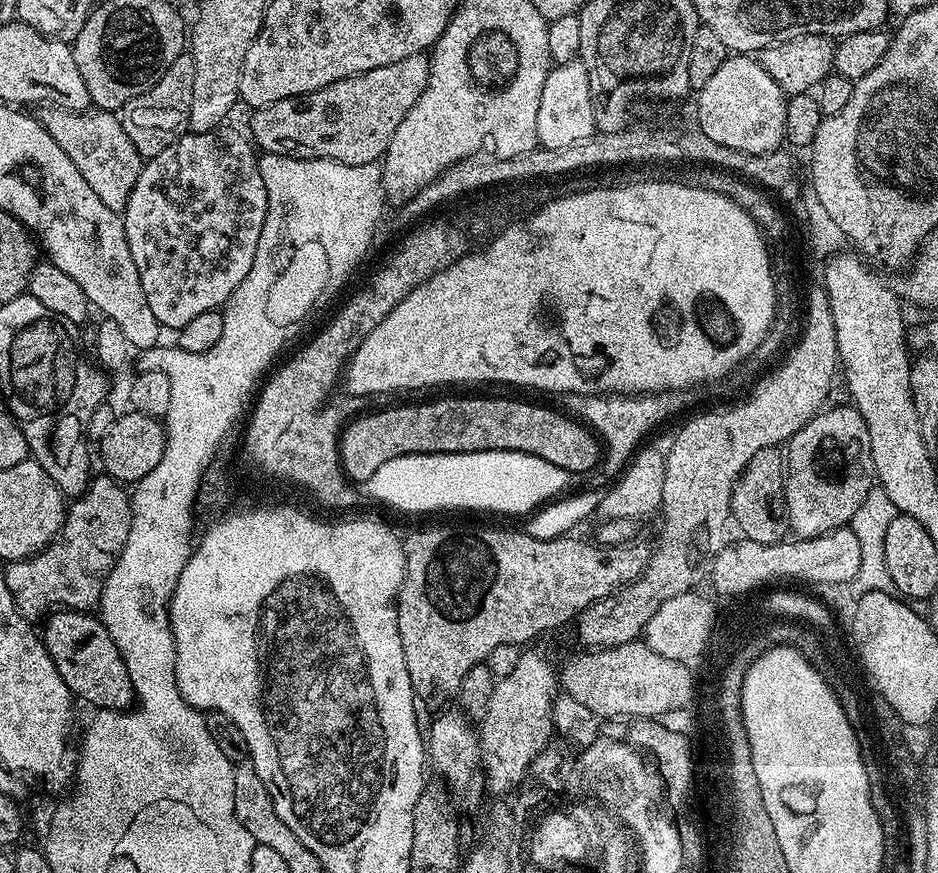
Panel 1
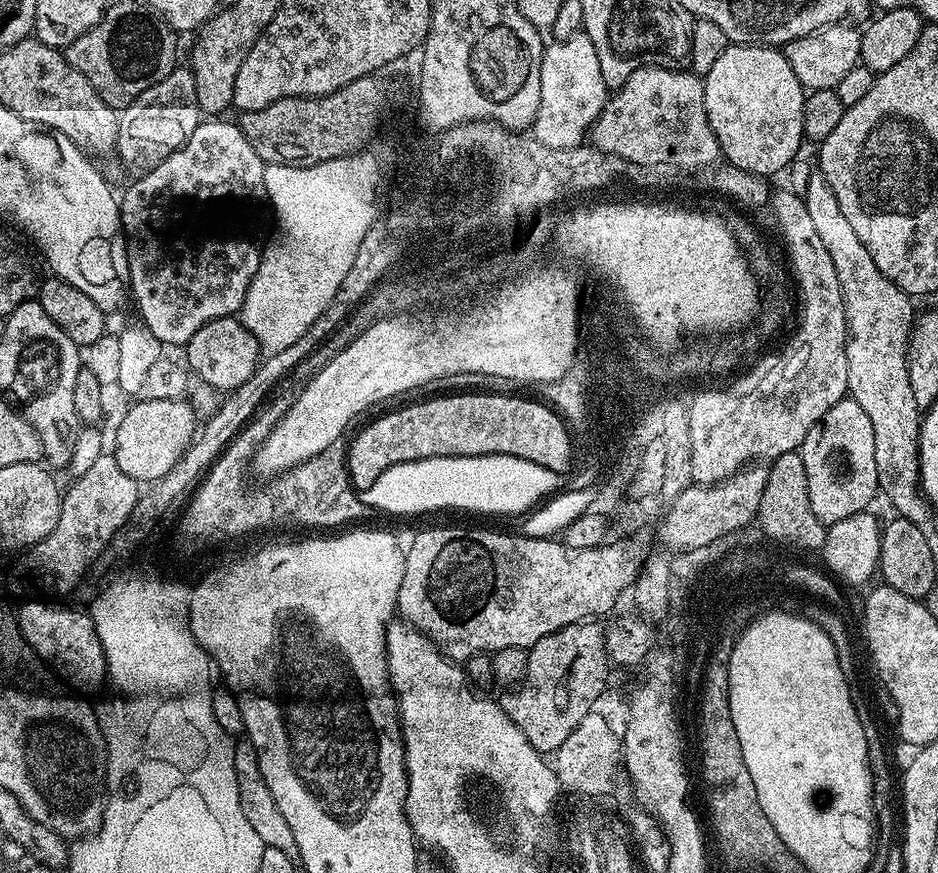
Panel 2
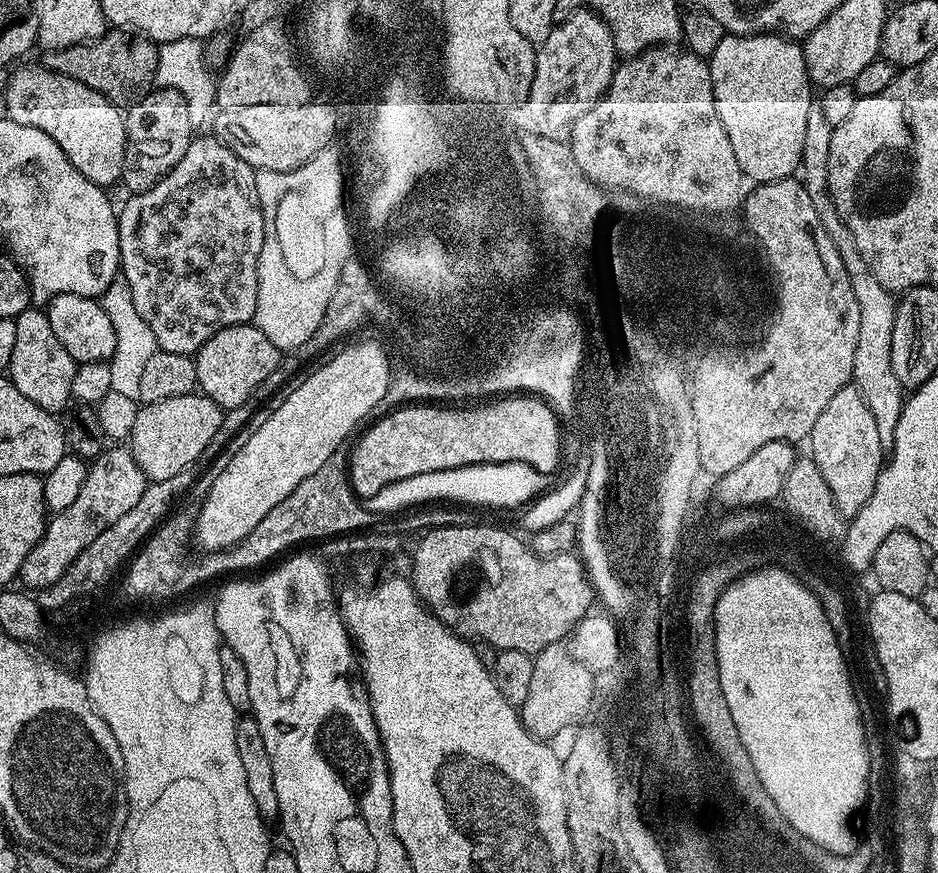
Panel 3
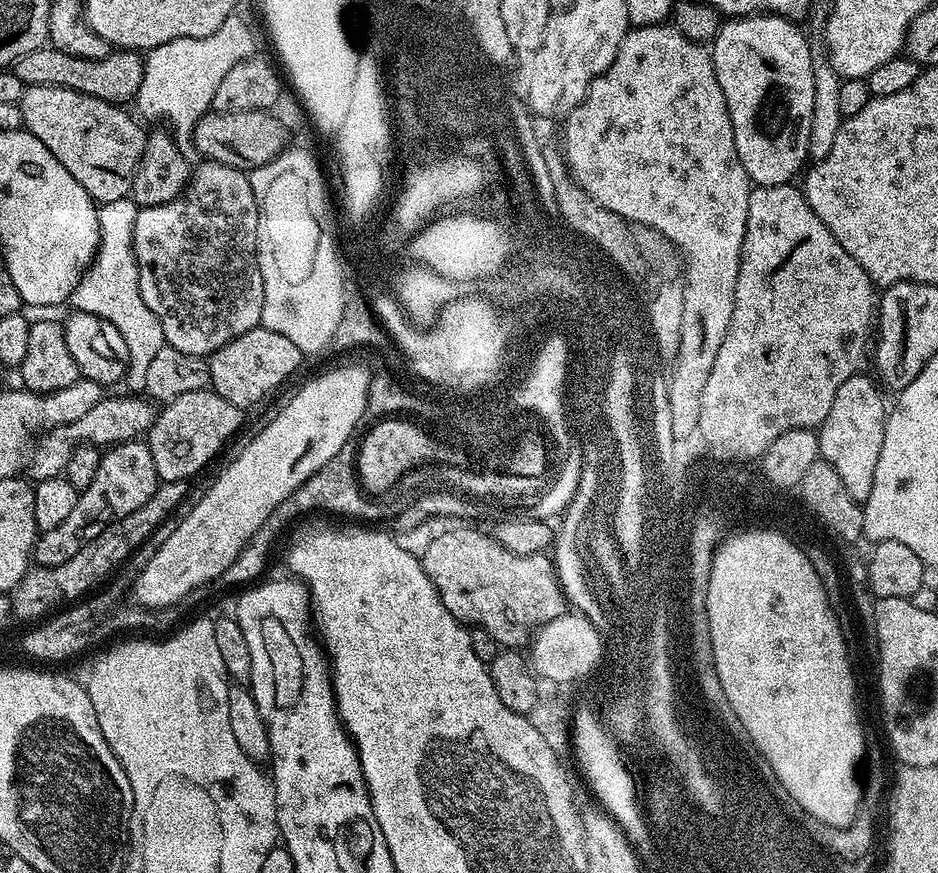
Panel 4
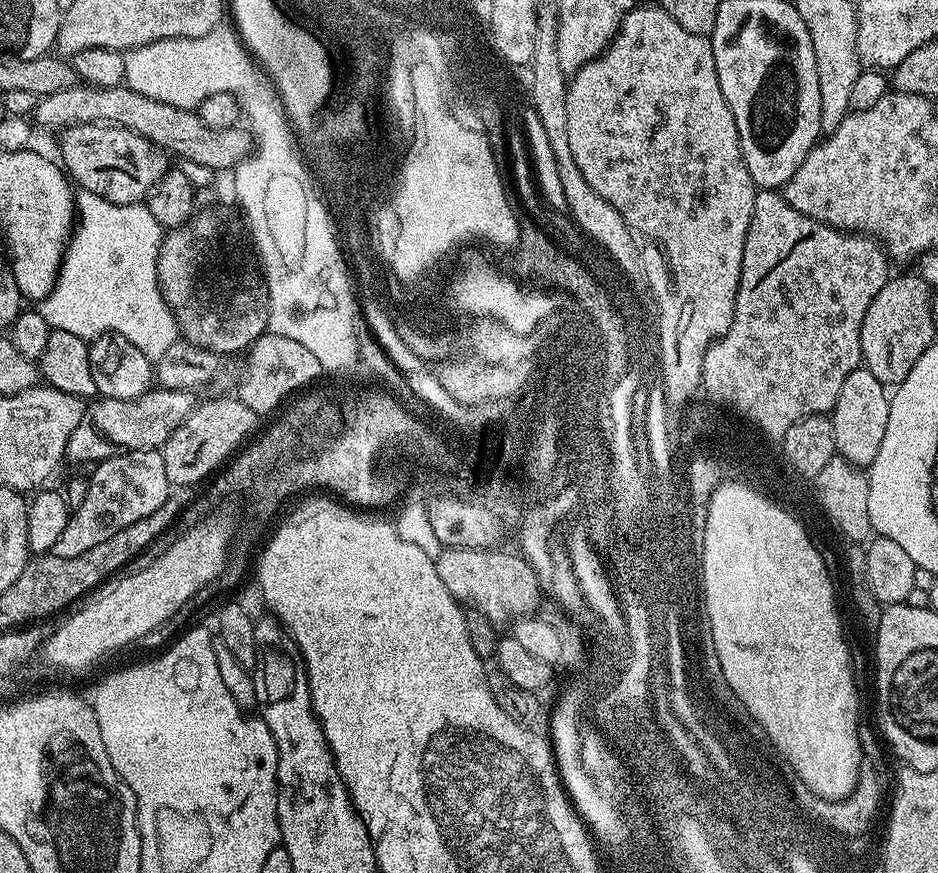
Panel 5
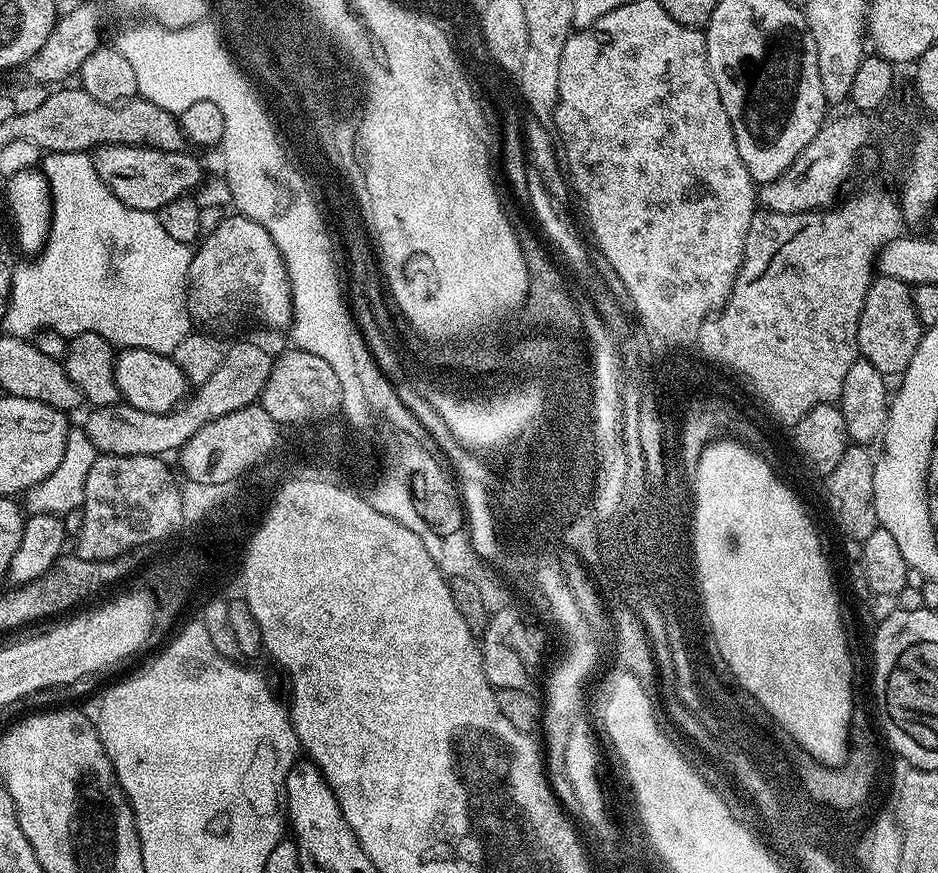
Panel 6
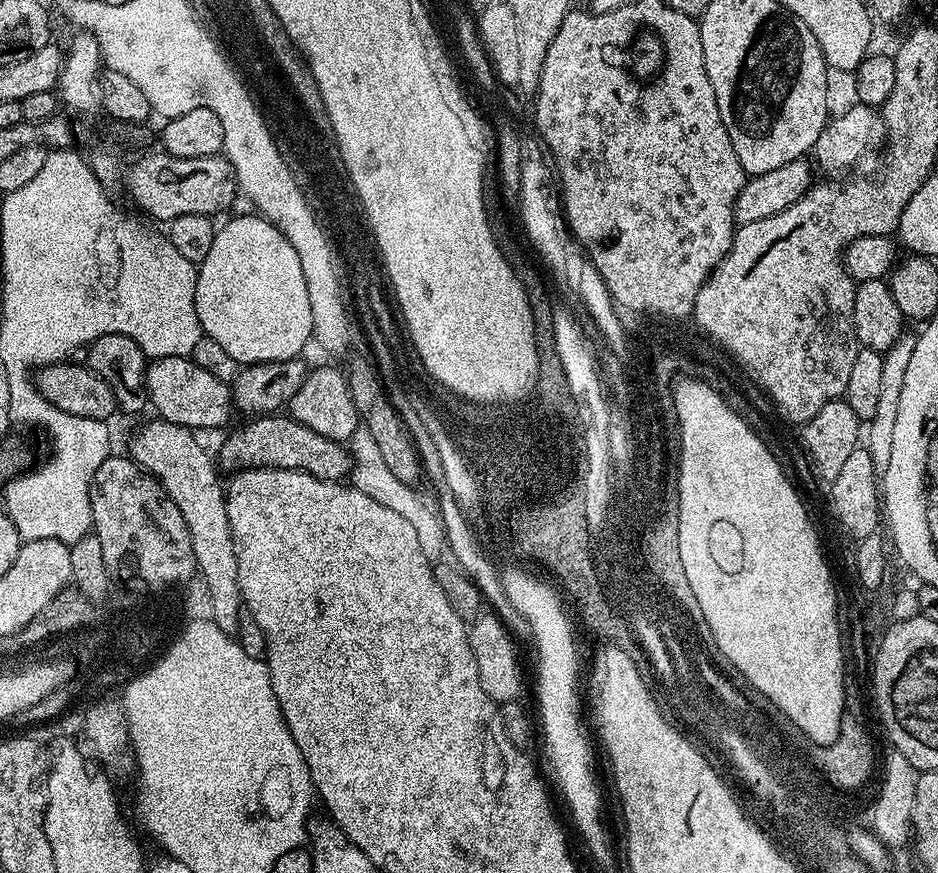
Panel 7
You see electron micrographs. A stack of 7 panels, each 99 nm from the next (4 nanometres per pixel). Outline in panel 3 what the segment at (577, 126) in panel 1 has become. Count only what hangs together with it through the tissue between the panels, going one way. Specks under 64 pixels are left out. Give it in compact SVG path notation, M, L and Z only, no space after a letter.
M581 10L569 20L559 21L536 48L534 82L527 107L517 112L515 123L520 123L527 134L571 141L578 118L604 97L617 67L618 53L610 26L595 12Z

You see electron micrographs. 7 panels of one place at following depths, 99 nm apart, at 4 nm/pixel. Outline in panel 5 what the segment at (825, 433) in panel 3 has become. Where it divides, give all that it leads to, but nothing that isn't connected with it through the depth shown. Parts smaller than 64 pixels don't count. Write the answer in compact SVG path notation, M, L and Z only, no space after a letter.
M865 366L856 368L842 382L842 390L838 390L838 402L831 410L834 426L834 442L839 456L857 468L867 469L878 458L878 449L882 446L882 434L886 434L886 418L888 417L889 389Z

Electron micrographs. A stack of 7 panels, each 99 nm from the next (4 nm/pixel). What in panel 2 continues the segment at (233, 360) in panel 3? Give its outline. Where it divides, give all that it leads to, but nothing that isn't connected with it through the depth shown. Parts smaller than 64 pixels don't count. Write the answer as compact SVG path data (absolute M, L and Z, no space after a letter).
M236 316L214 318L214 322L206 322L202 330L197 330L194 338L190 338L186 345L188 360L186 364L192 368L220 394L233 392L259 368L262 359L262 349L254 334L246 330L243 322Z

